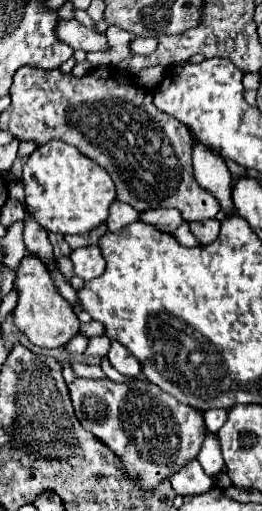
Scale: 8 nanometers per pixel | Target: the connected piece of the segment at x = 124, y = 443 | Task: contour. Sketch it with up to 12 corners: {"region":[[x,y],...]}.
{"region":[[75,379],[75,415],[143,491],[197,457],[203,413],[151,381]]}

